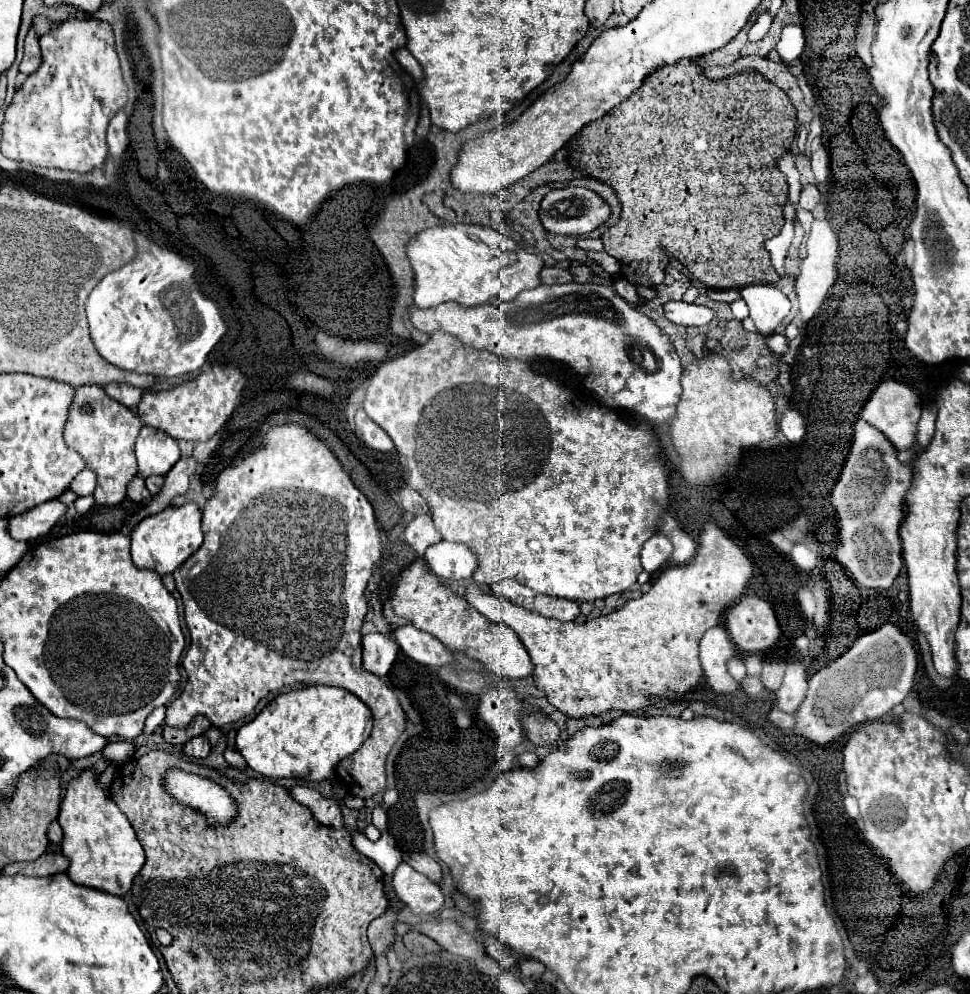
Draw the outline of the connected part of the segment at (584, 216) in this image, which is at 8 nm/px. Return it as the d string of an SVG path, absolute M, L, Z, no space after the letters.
M563 187L563 189L553 189L545 195L541 201L539 209L539 219L541 225L555 235L583 235L583 231L593 231L597 229L605 219L609 217L609 205L593 191L583 189L583 187Z

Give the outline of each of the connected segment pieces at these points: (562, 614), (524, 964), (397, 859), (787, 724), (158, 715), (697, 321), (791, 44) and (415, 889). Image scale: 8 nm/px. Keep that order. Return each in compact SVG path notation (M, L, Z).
M541 595L541 609L531 609L531 611L557 621L573 621L579 615L579 605L569 599Z
M529 959L521 961L519 969L521 969L521 975L525 975L525 977L537 977L545 971L545 967L539 961L529 961Z
M349 829L349 835L353 847L361 855L375 861L383 873L391 873L391 869L395 869L401 863L401 851L397 849L395 839L389 837L389 833L383 835L383 843L371 843L361 829Z
M773 707L773 709L771 709L771 721L773 721L777 727L781 727L781 729L793 729L793 725L795 725L795 715L785 713L785 711Z
M159 707L159 709L155 709L155 711L147 717L143 733L145 733L145 735L151 735L157 727L163 725L163 721L165 721L165 707Z
M669 301L663 305L665 317L675 323L675 325L707 325L713 319L713 311L707 307L699 307L699 305L691 305L691 303L683 303L683 301Z
M787 25L781 33L779 43L777 43L777 51L779 51L783 63L795 61L802 54L805 44L803 29L799 25Z
M401 863L393 873L393 887L401 901L415 913L415 915L433 915L439 913L445 897L437 883L429 881L407 863Z

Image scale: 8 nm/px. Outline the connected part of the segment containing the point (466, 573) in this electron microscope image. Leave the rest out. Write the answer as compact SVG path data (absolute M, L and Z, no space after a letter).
M439 541L427 547L425 559L437 577L449 581L469 579L477 567L475 555L467 547L451 541Z

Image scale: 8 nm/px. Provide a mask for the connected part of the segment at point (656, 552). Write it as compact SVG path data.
M655 533L651 539L645 541L643 551L641 551L641 563L647 573L657 571L673 553L673 543L667 535Z

